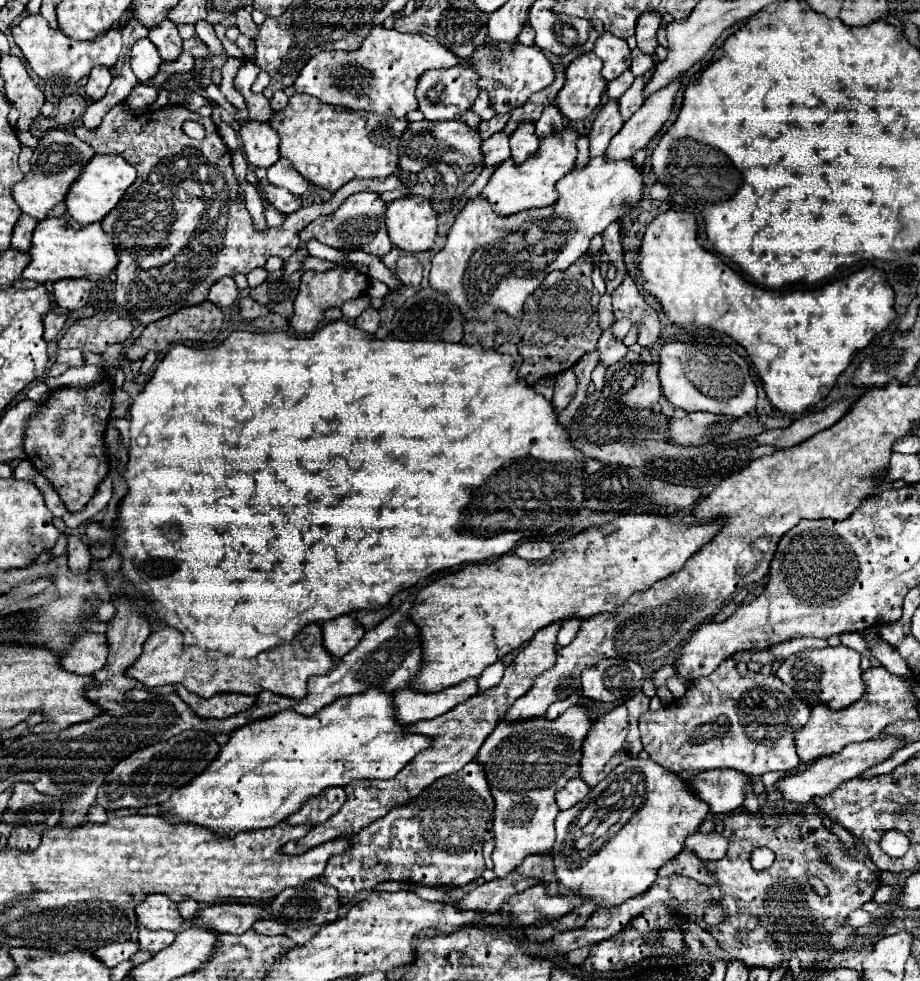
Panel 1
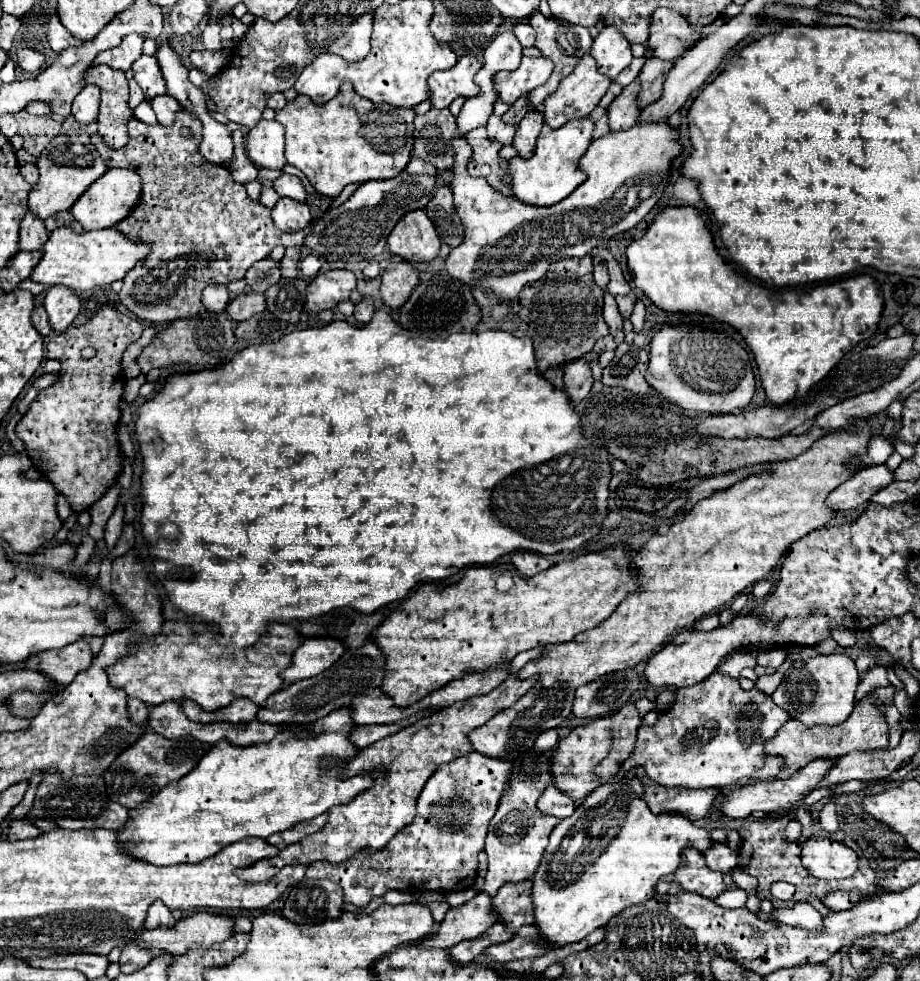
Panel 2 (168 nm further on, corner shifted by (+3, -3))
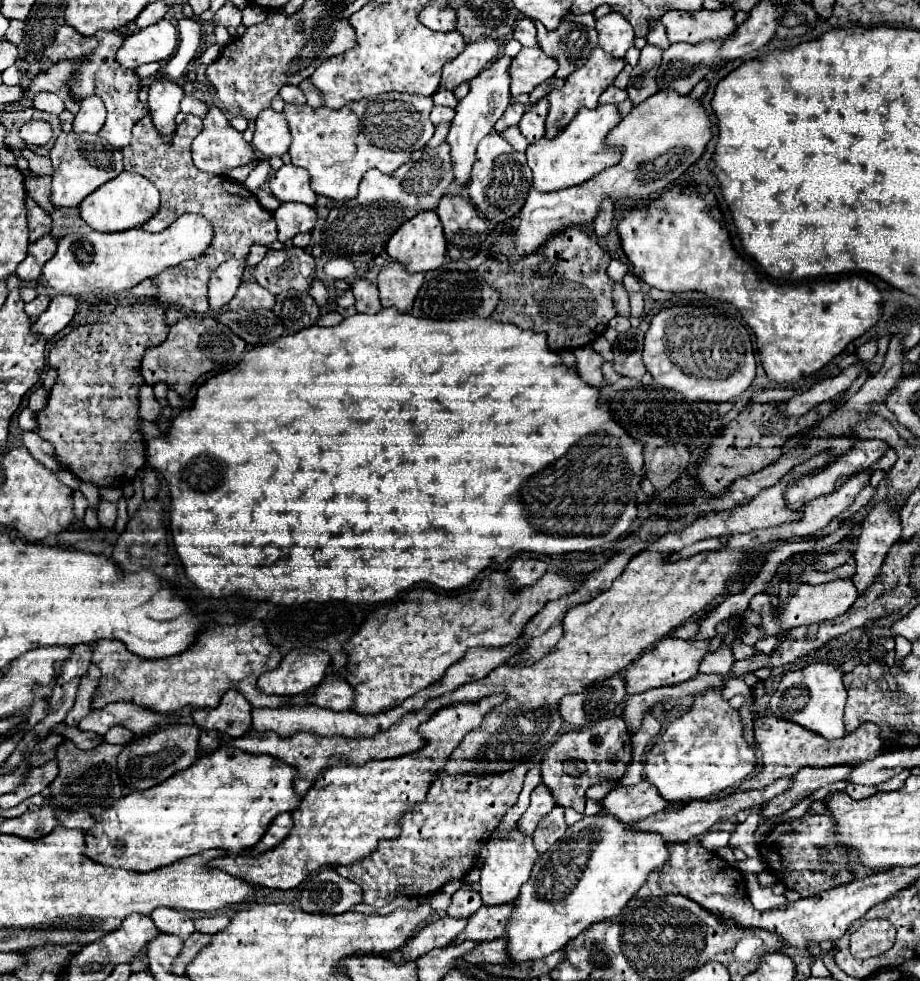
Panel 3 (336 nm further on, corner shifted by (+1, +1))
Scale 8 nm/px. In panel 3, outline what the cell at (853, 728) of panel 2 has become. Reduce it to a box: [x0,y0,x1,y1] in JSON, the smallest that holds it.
[752,713,883,788]

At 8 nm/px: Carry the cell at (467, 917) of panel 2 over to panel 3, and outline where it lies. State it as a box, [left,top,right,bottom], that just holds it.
[387,917,467,963]

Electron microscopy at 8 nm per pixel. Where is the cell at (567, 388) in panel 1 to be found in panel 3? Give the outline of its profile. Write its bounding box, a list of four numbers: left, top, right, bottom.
[575,345,603,385]

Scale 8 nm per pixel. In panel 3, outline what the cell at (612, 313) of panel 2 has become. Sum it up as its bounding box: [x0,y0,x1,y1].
[613,283,629,317]

